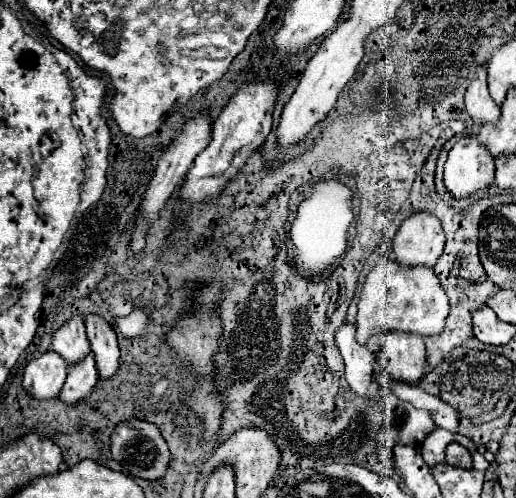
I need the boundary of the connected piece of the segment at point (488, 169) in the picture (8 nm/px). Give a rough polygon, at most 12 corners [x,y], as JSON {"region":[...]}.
{"region":[[478,127],[448,153],[444,183],[470,197],[494,181]]}

